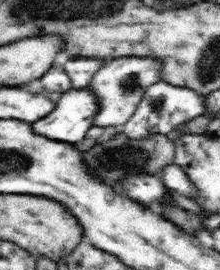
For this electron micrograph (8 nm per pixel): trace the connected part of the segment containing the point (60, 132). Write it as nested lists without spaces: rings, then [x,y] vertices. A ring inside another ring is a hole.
[[[73,88],[68,92],[61,93],[60,100],[55,103],[55,111],[32,124],[32,131],[50,140],[70,143],[73,146],[80,143],[87,132],[95,126],[96,113],[101,109],[99,98],[89,89]]]

